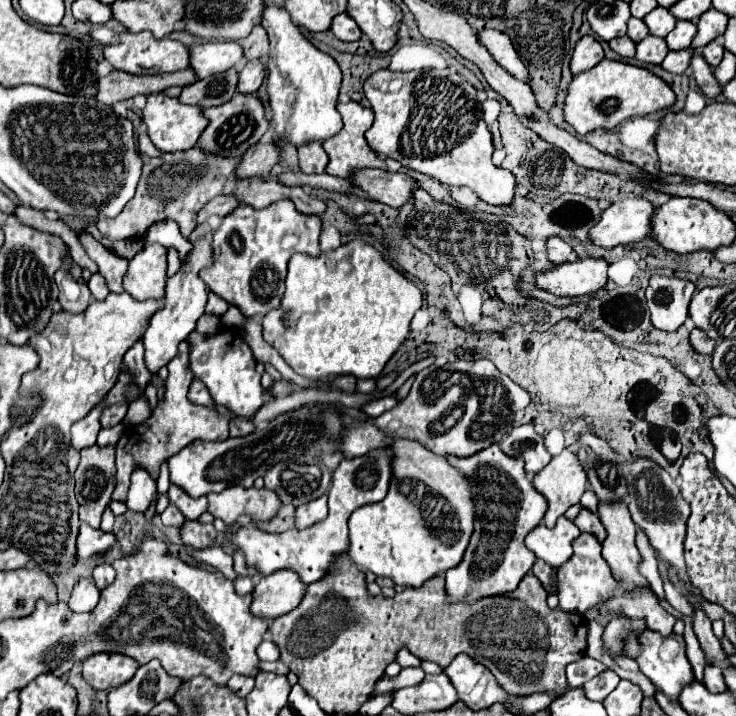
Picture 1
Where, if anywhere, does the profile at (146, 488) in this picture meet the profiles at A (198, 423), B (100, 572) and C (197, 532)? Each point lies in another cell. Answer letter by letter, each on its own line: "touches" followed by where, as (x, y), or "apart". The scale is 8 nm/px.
A: touches (131, 474)
B: apart
C: apart

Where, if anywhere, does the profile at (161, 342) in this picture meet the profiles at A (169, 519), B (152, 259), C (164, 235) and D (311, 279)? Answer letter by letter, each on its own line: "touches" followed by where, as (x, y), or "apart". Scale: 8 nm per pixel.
A: apart
B: touches (164, 289)
C: touches (187, 253)
D: apart

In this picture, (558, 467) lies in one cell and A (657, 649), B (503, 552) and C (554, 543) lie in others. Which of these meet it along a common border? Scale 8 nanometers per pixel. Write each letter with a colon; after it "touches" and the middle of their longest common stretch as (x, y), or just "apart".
A: apart
B: touches (545, 499)
C: touches (555, 522)

